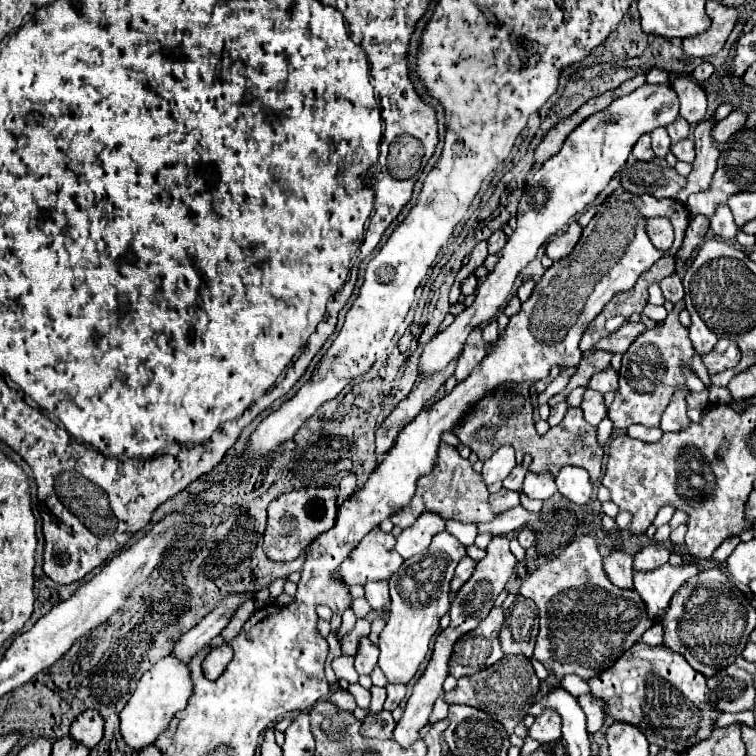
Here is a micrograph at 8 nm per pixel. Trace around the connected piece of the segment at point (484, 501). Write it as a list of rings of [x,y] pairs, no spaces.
[[[440,444],[440,460],[438,460],[436,468],[428,476],[418,480],[416,496],[410,500],[410,504],[406,508],[402,508],[400,512],[394,514],[392,522],[404,530],[404,528],[412,526],[414,520],[424,510],[438,512],[444,520],[452,518],[452,520],[460,520],[460,522],[488,522],[488,520],[496,518],[494,512],[490,512],[488,496],[490,496],[490,492],[488,492],[486,484],[482,482],[480,474],[474,472],[470,460],[462,458],[456,448],[452,448],[448,444]]]

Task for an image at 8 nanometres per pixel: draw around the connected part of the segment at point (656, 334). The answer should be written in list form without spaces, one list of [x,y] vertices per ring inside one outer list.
[[[678,308],[668,314],[664,324],[640,334],[622,356],[620,388],[616,390],[616,398],[608,408],[608,418],[612,420],[614,428],[628,428],[630,424],[660,426],[660,418],[666,406],[672,402],[674,392],[686,390],[682,364],[690,366],[694,356],[696,352],[690,344],[688,328],[678,320]]]

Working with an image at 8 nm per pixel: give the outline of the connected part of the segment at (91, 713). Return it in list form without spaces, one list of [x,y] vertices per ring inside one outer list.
[[[84,710],[70,726],[70,736],[74,742],[94,748],[102,740],[102,728],[104,720],[96,710]]]

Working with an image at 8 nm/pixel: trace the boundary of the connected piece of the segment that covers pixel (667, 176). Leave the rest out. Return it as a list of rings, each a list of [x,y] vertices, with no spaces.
[[[634,162],[620,170],[622,188],[632,194],[650,194],[656,198],[676,198],[688,178],[680,176],[672,166],[654,162]]]

